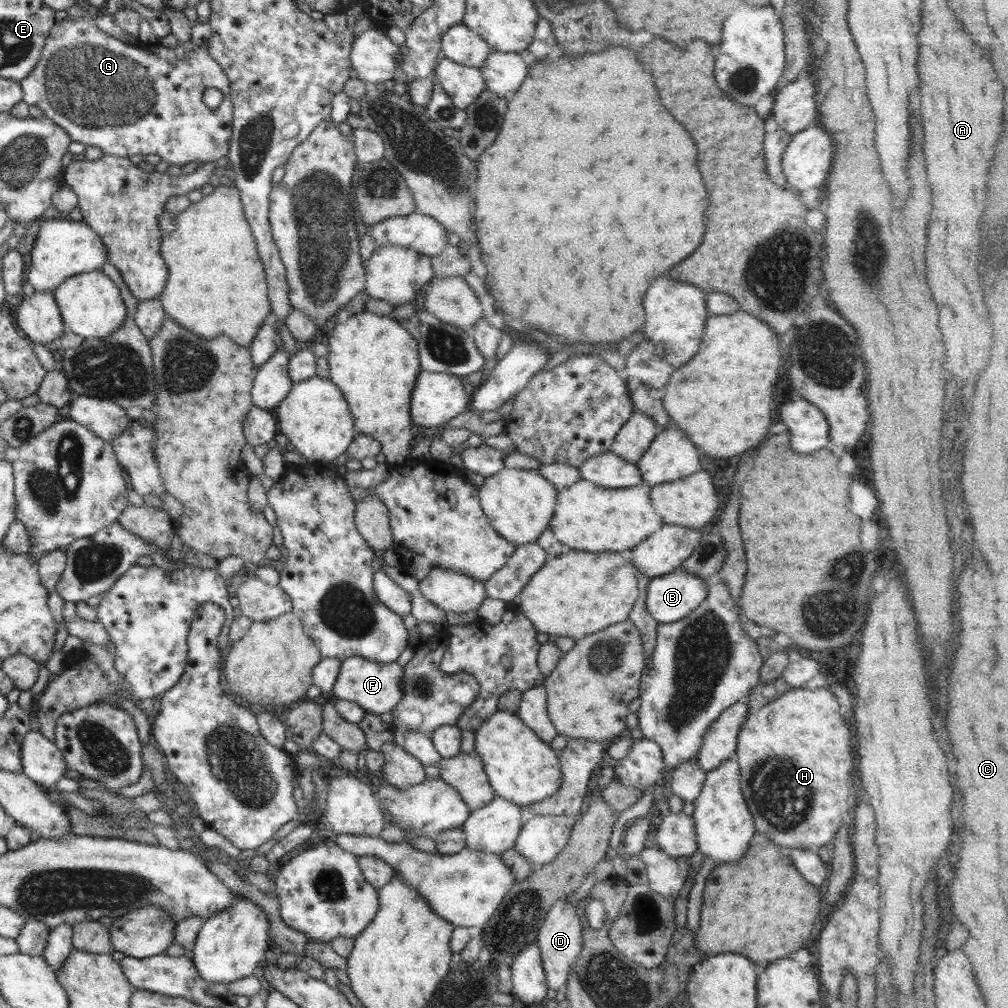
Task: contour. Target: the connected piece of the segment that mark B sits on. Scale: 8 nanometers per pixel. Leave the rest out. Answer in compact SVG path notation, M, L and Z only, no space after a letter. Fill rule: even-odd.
M682 568L654 577L648 584L646 608L658 623L676 622L706 600L707 581Z

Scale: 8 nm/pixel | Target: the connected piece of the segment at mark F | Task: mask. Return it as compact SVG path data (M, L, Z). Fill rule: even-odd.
M350 657L341 660L340 670L333 686L334 696L338 699L351 700L367 713L388 718L391 710L404 696L401 689L403 666L397 661L370 661L362 657Z

